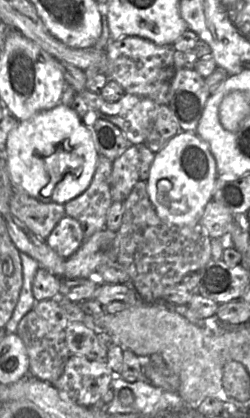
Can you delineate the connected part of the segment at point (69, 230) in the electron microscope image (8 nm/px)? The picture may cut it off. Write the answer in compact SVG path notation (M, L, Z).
M65 215L45 241L59 256L67 259L83 244L84 235L80 223Z

